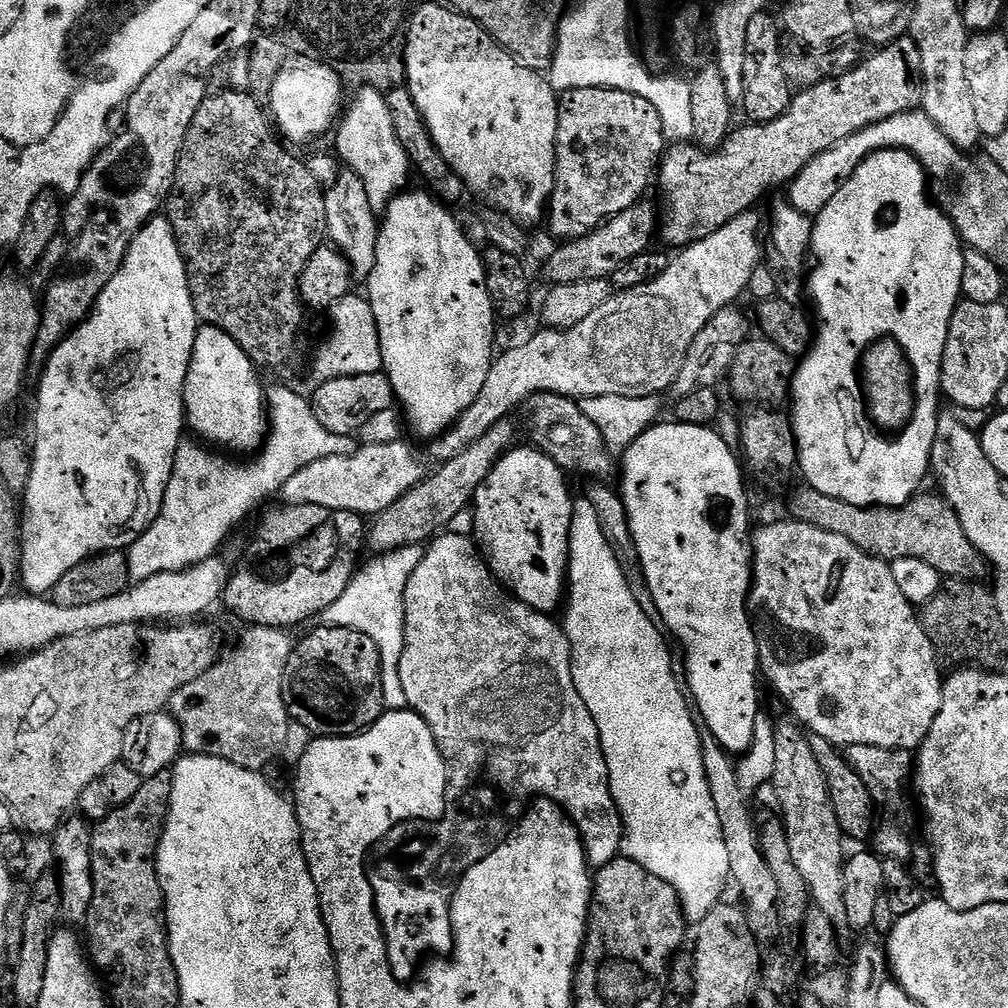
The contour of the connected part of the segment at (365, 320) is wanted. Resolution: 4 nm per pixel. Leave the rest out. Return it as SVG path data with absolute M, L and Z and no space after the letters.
M349 294L331 308L332 329L329 330L328 337L321 342L320 349L312 360L313 381L323 382L343 376L374 374L383 369L382 346L378 338L378 322L374 318L372 303L363 295L356 295Z

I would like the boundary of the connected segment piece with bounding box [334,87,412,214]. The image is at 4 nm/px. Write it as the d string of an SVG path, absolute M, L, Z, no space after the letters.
M361 87L357 92L359 93L352 102L349 101L337 125L334 150L339 161L362 180L370 206L380 214L387 209L389 201L407 187L406 182L412 167L405 148L394 132L394 122L391 121L385 95L365 87Z

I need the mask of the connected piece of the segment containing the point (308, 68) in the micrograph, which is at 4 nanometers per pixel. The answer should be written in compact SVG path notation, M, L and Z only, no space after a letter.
M315 58L296 62L282 69L278 78L274 78L274 90L270 101L270 116L279 135L288 141L312 140L323 132L331 133L346 100L344 91L346 88L340 75L329 64L321 64Z

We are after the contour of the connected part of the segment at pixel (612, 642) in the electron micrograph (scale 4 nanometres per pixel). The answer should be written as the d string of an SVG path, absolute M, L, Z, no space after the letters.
M587 498L577 499L572 509L570 540L568 541L566 607L563 609L563 612L564 620L562 619L562 627L564 633L568 636L568 641L572 643L574 686L578 686L578 694L582 694L582 702L586 702L586 706L598 726L598 734L600 735L602 750L606 758L606 766L610 774L610 790L624 823L623 855L627 859L638 862L638 866L650 870L650 874L658 874L658 878L662 878L662 882L670 882L670 886L674 886L674 890L680 896L680 905L684 907L685 917L689 921L699 922L702 918L706 918L706 914L710 914L712 908L721 903L724 888L730 881L732 874L730 870L730 854L726 852L726 838L722 830L722 822L720 821L720 815L712 797L712 788L708 785L708 769L704 766L702 732L698 727L697 717L690 707L689 697L686 695L681 681L679 684L676 681L675 674L672 673L672 656L668 653L667 642L664 641L665 633L658 627L657 621L653 617L647 616L642 610L642 606L638 606L638 602L634 598L634 594L630 590L630 586L626 582L622 570L618 566L616 553L612 551L610 542L606 542L606 534L602 534L602 522L598 522L598 513L595 512L594 506L590 506Z

